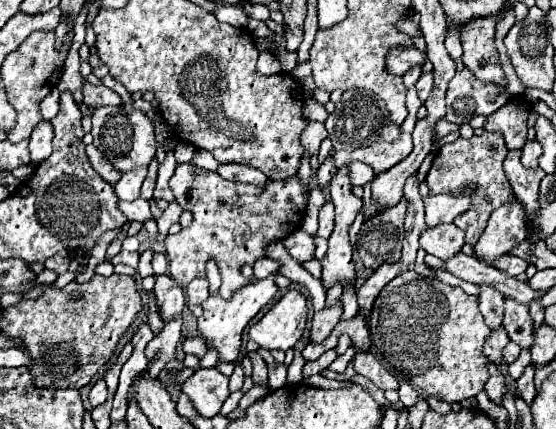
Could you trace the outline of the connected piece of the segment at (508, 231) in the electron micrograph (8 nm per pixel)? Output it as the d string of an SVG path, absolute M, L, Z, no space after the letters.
M519 200L507 202L491 214L483 236L475 244L475 252L481 258L481 262L493 264L499 256L507 254L521 240L525 240L525 234L527 230L523 204Z

